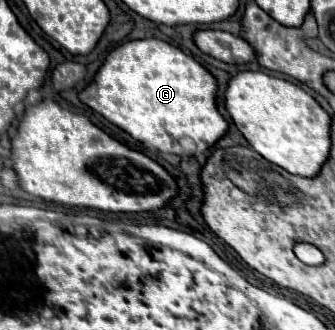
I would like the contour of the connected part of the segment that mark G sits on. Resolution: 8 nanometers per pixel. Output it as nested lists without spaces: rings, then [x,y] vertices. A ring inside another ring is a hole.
[[[156,38],[130,40],[114,48],[94,74],[92,82],[78,94],[78,98],[104,120],[124,130],[134,142],[142,144],[146,150],[156,150],[162,154],[202,154],[228,128],[228,122],[216,110],[216,80],[212,78],[212,74],[202,68],[194,58],[186,56],[180,48]]]

